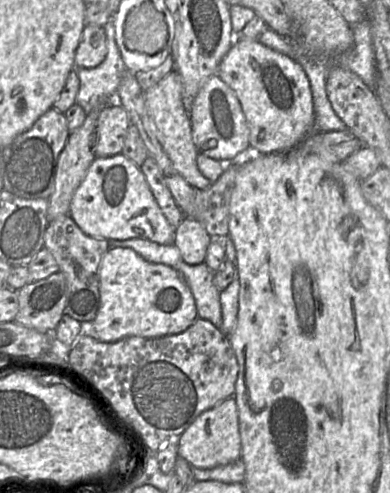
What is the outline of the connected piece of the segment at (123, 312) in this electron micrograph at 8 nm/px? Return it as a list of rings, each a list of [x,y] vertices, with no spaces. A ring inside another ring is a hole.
[[[127,247],[109,248],[99,266],[99,307],[92,321],[94,337],[101,342],[116,342],[126,337],[155,338],[184,332],[197,319],[189,286],[181,274],[165,264],[144,260]]]

